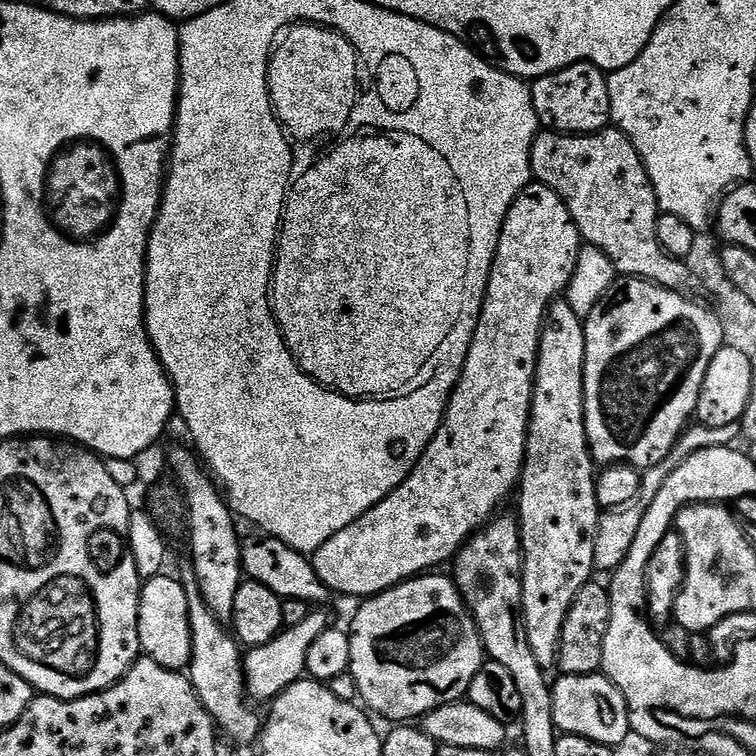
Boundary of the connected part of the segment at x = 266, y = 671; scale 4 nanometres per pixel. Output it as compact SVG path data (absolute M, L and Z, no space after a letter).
M324 610L309 611L306 622L293 628L285 627L279 636L257 648L248 648L244 656L244 683L251 699L271 702L281 696L291 684L305 675L306 650L314 643L314 638L330 626L330 620Z

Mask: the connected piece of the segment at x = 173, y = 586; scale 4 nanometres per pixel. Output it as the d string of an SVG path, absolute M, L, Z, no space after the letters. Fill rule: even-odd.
M161 574L143 581L140 590L138 638L141 653L171 672L184 672L192 662L192 631L186 590L175 575Z

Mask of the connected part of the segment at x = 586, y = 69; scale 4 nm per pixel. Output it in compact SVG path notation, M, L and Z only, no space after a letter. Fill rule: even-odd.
M581 62L571 64L569 68L563 68L557 72L551 72L548 76L537 76L530 84L532 101L536 117L540 119L541 129L561 134L587 134L590 132L603 132L609 127L612 119L610 110L610 90L608 89L608 76L604 69L597 68L595 64Z

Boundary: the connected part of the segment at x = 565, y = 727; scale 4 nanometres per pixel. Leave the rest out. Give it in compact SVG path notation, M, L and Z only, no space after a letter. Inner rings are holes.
M603 674L590 676L561 675L560 681L552 684L554 722L561 733L581 736L596 744L617 746L630 736L626 698Z

